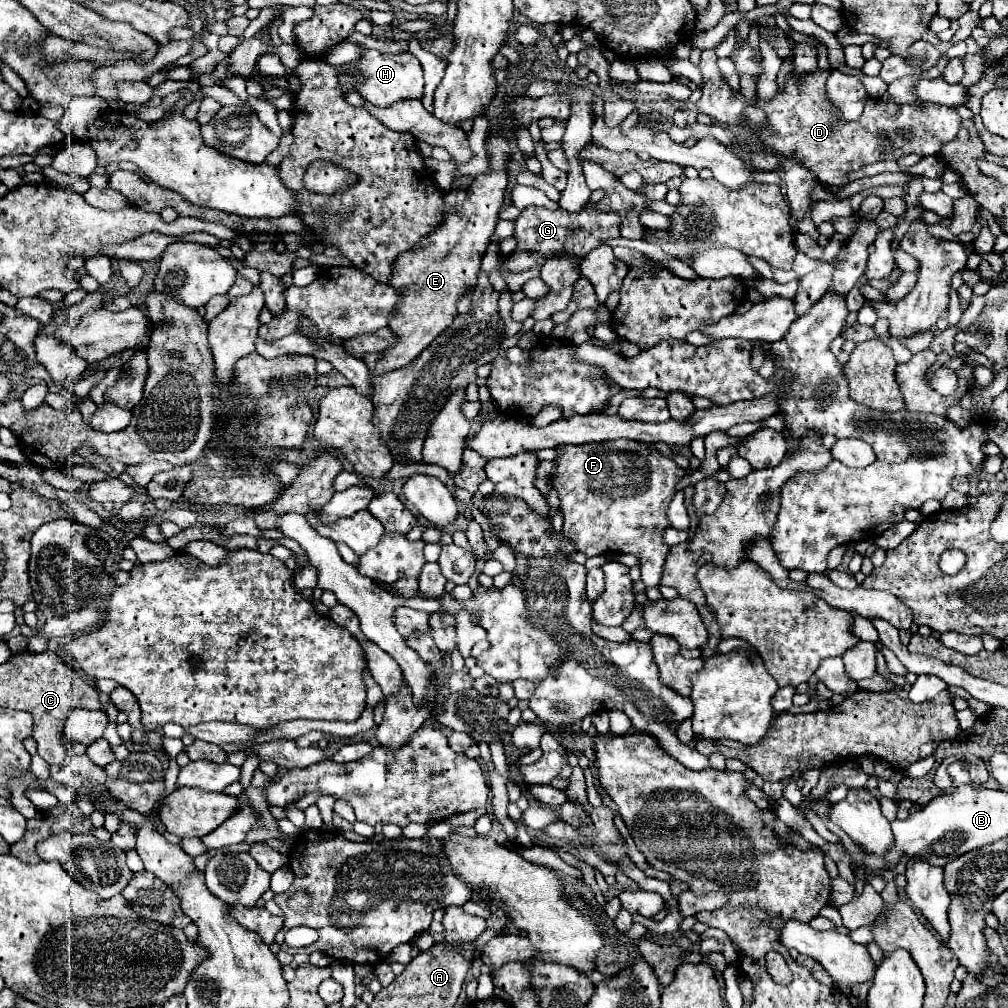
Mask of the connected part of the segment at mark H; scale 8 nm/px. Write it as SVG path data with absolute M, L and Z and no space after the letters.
M363 46L361 60L357 64L357 74L363 76L361 82L355 82L355 90L361 94L363 100L369 100L377 106L389 106L397 100L405 98L421 98L423 96L423 70L419 60L405 52L405 54L383 54L379 50Z

